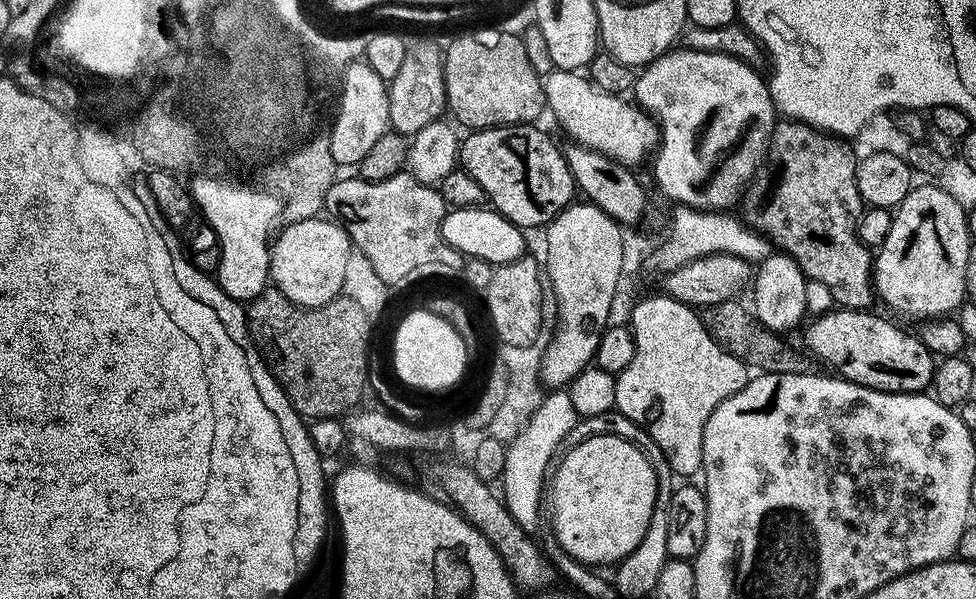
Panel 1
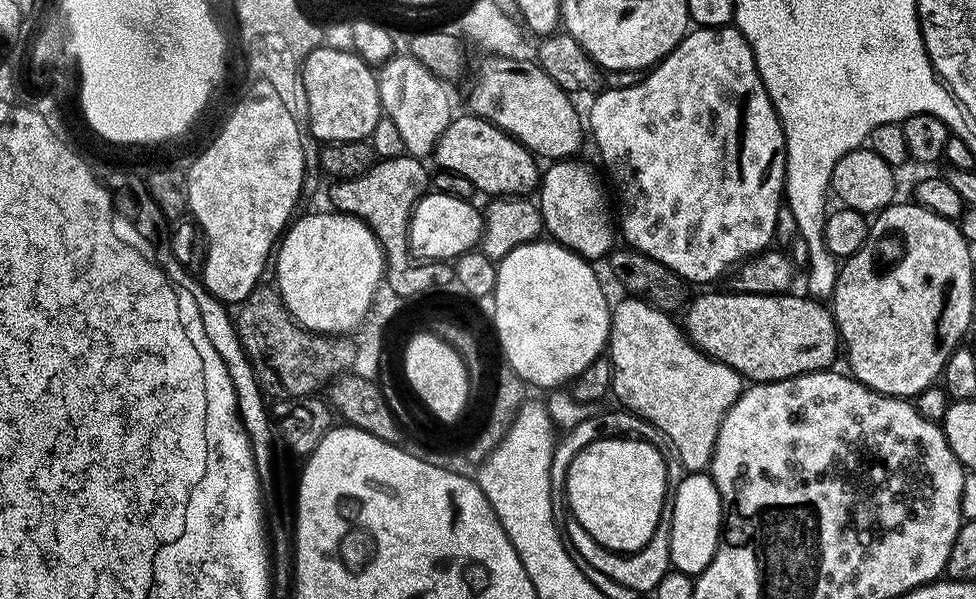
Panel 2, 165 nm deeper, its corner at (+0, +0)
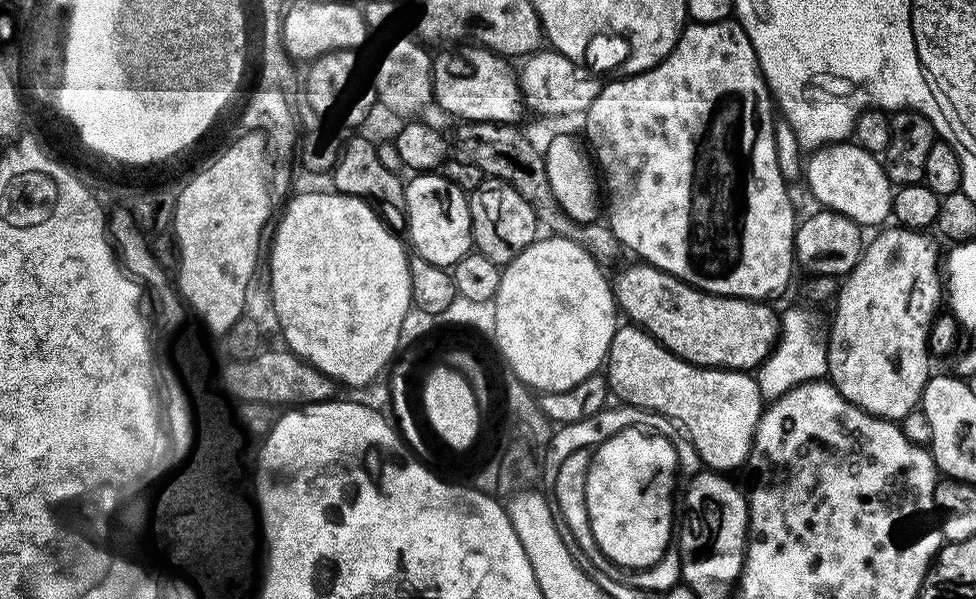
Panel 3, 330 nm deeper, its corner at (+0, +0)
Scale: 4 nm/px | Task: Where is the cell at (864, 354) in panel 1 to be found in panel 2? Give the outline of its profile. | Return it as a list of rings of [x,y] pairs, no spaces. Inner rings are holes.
[[[708,292],[705,296],[689,299],[683,309],[682,327],[688,343],[712,359],[730,366],[745,381],[769,384],[779,380],[789,380],[804,376],[807,372],[822,372],[833,367],[836,355],[842,352],[840,332],[829,305],[807,295],[763,296],[762,294],[742,294],[729,292]]]

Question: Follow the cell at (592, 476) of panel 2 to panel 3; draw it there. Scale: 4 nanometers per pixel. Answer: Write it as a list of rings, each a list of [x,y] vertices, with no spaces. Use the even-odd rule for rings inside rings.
[[[627,428],[603,440],[590,456],[583,507],[601,554],[620,568],[654,567],[671,545],[672,491],[676,484],[674,446],[664,436]]]

